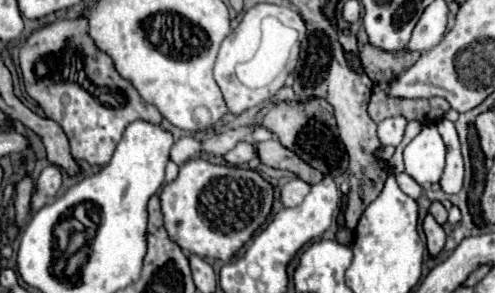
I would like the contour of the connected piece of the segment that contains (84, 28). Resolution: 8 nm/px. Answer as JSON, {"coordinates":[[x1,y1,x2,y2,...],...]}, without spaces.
{"coordinates":[[86,16,56,20,36,32,32,32,28,36,26,44,20,48,20,68,22,68,24,88,26,88,28,96,40,104,46,118,60,124,60,128,68,136,70,154,74,160,86,160,92,166,102,166,114,154,114,148,122,138,122,132,130,122,150,120,154,124,162,124,162,114,158,112,158,108,154,104,142,100,138,90,116,72,114,60,106,52,102,52,96,46,96,42,90,38]]}

